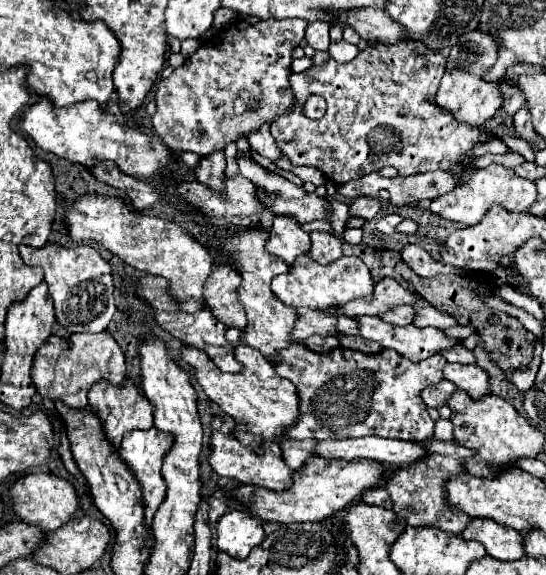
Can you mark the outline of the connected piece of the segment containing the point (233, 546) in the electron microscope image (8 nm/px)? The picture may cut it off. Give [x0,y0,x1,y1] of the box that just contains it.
[217,510,265,558]

